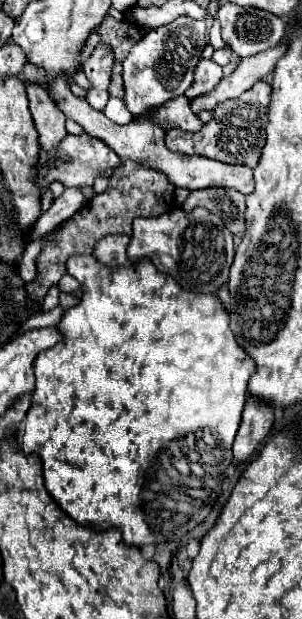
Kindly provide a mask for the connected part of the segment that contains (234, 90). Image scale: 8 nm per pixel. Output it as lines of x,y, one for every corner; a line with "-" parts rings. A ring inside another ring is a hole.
281,42
279,46
275,48
269,48
261,54
255,54
255,56
249,56
249,58
243,58
239,62
239,66
233,70
231,76
223,78
209,94
205,96
199,96
195,100
191,100
191,110
193,112
199,112
199,110
209,110
213,108
217,102
223,102
223,100
229,100
229,98
237,98
241,96
245,90
249,90
255,82
267,78
275,64
277,64
277,58
281,58
281,54
285,52
285,42

